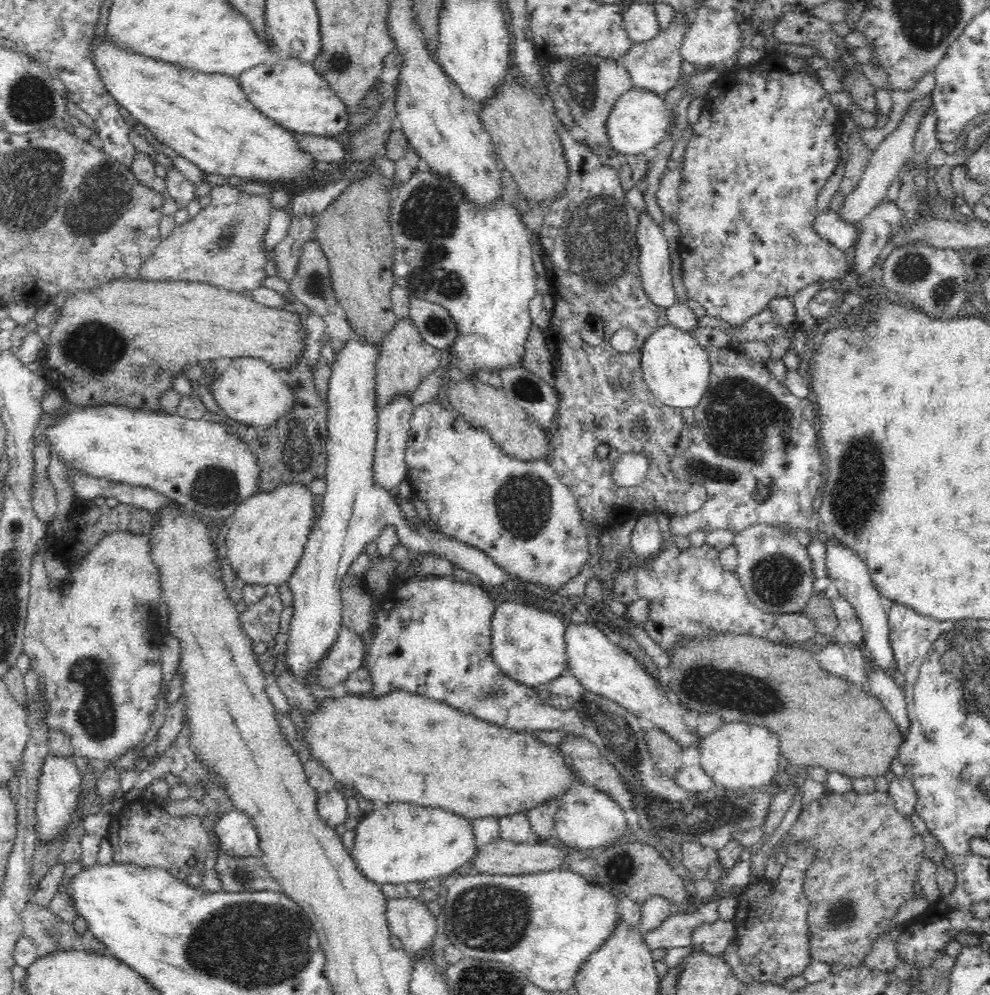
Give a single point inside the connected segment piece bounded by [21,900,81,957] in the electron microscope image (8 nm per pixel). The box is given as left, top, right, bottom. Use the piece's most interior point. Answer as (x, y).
(49, 934)

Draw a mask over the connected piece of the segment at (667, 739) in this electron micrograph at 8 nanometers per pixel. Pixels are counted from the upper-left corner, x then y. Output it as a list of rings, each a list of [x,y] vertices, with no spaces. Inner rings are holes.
[[[644,729],[644,737],[655,767],[668,779],[675,781],[676,772],[682,768],[684,748],[668,733],[661,729]]]

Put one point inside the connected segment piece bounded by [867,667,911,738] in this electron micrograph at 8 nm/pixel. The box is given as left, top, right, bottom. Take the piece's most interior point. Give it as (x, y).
(890, 693)

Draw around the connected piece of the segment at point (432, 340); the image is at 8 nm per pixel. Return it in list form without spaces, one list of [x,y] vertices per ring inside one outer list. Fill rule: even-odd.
[[[411,296],[410,318],[427,344],[450,349],[458,339],[458,328],[448,310]]]

